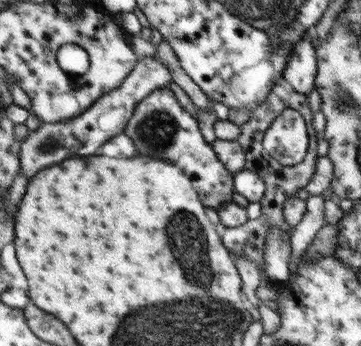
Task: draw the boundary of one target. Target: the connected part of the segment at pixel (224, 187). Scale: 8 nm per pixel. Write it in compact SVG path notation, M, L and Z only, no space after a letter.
M168 87L153 89L134 106L130 119L126 121L124 135L132 141L136 153L165 159L182 170L193 182L201 203L206 207L216 210L231 202L233 174L218 159L214 149L204 143L196 121L182 111Z

